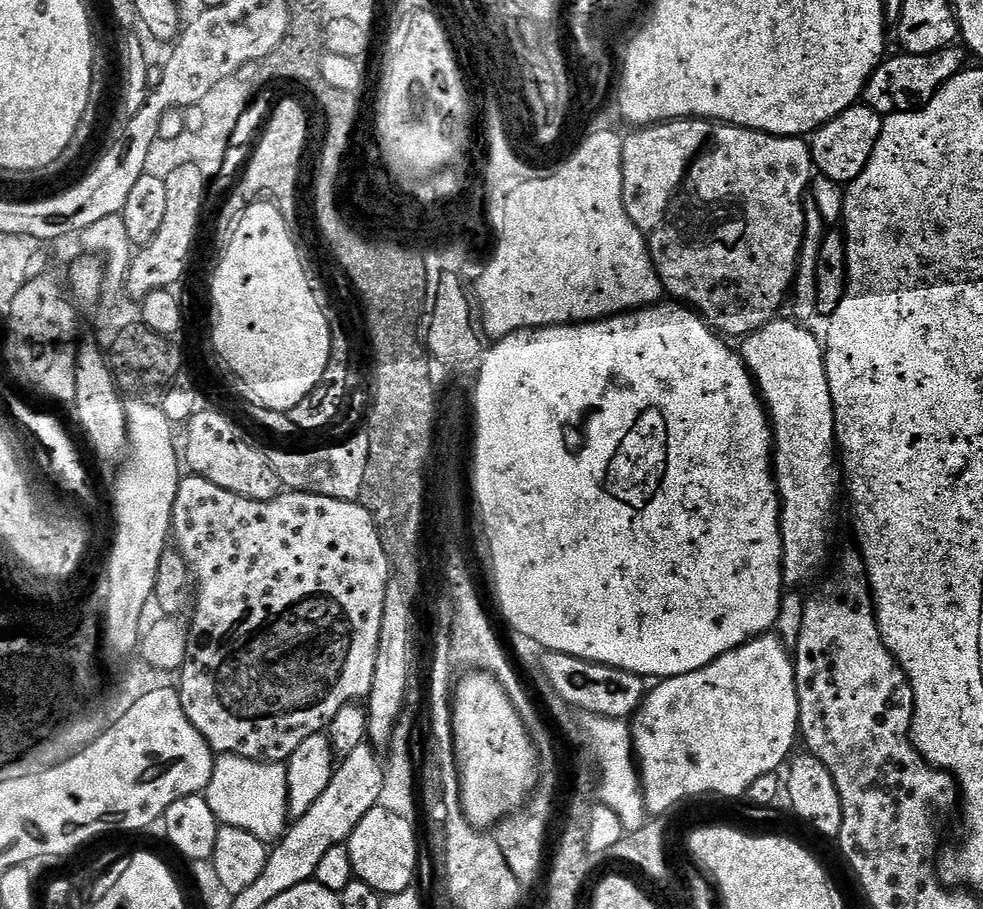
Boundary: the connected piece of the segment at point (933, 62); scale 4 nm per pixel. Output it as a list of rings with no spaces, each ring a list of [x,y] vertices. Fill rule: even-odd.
[[[949,46],[937,52],[931,52],[928,56],[899,55],[893,60],[885,59],[868,80],[868,87],[864,89],[863,103],[879,112],[881,117],[892,116],[896,112],[911,112],[921,107],[922,102],[927,101],[934,91],[934,85],[937,83],[936,76],[943,77],[945,72],[948,76],[957,76],[966,67],[966,61],[964,61],[966,52],[960,46]],[[944,63],[948,63],[948,70],[945,72]]]

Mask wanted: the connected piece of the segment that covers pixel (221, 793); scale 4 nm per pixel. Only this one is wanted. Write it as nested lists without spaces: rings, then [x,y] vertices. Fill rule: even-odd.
[[[221,753],[204,795],[219,823],[229,828],[246,830],[267,844],[284,836],[290,820],[288,814],[288,769],[283,763],[258,763],[241,756]]]

